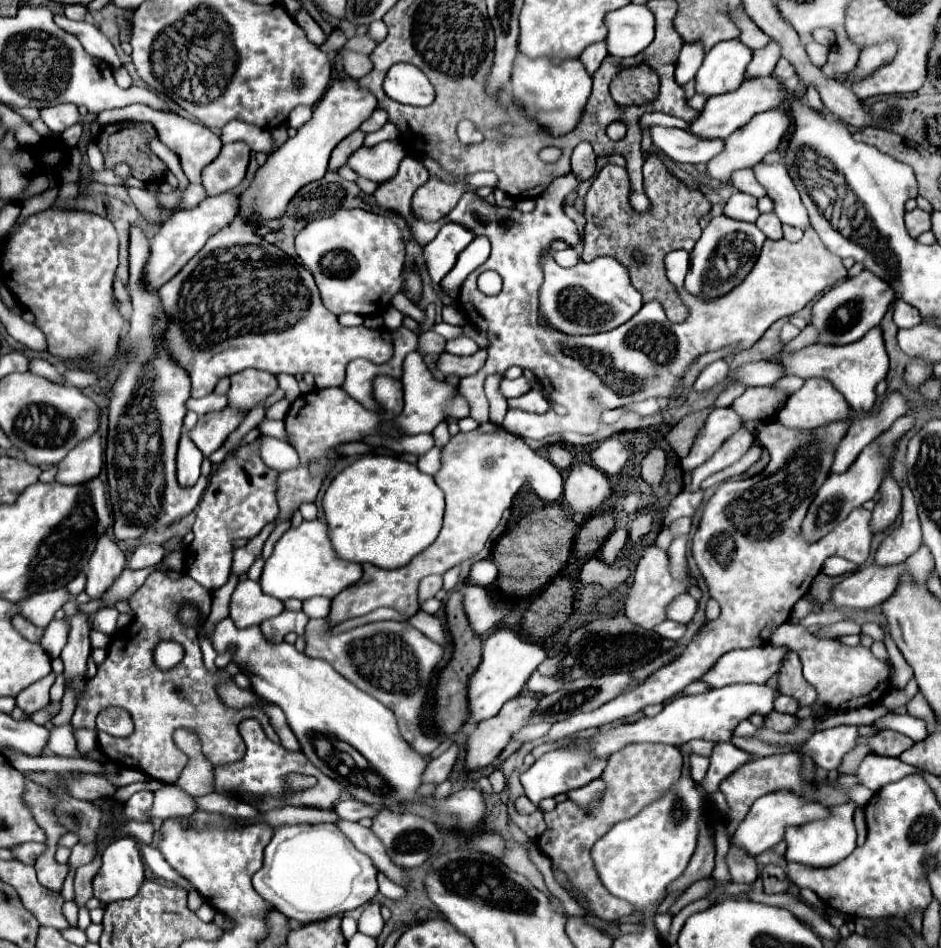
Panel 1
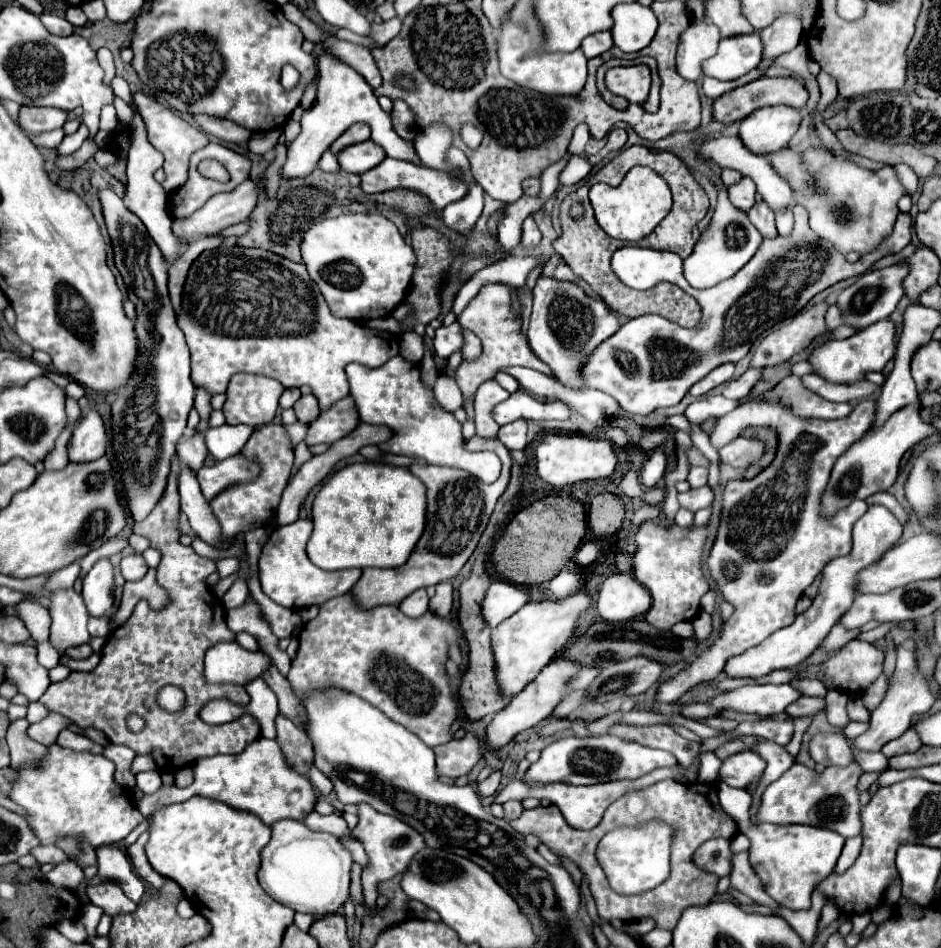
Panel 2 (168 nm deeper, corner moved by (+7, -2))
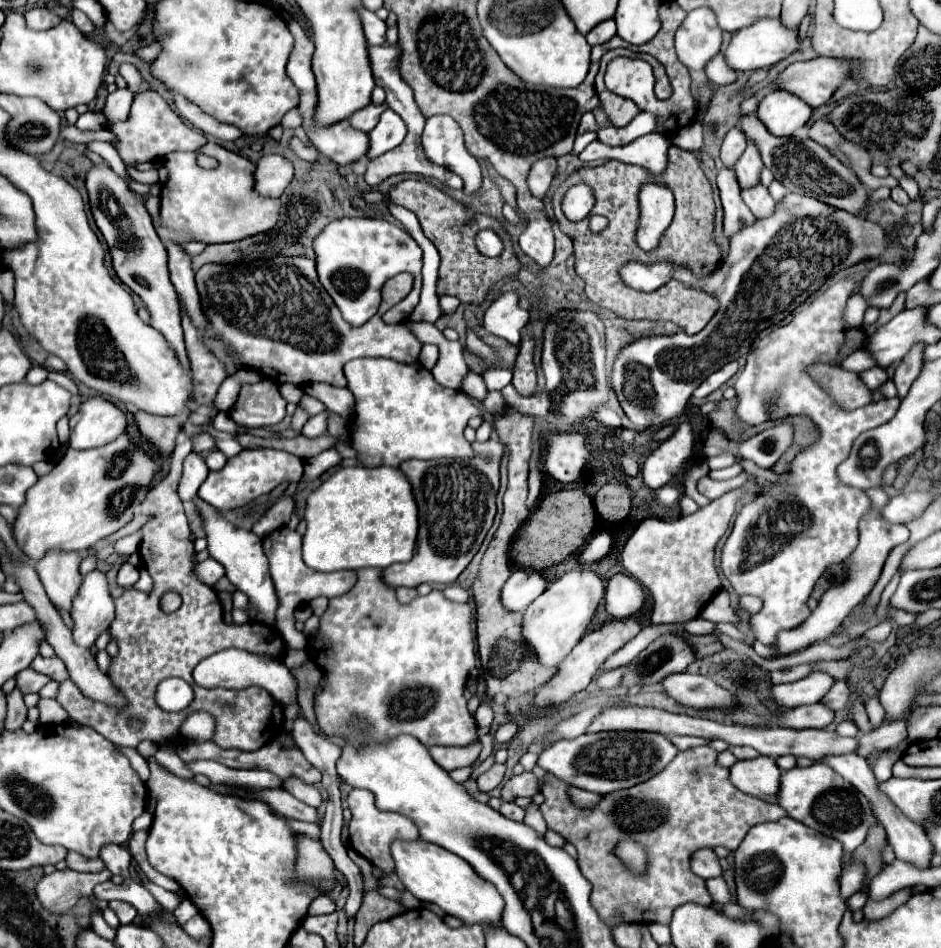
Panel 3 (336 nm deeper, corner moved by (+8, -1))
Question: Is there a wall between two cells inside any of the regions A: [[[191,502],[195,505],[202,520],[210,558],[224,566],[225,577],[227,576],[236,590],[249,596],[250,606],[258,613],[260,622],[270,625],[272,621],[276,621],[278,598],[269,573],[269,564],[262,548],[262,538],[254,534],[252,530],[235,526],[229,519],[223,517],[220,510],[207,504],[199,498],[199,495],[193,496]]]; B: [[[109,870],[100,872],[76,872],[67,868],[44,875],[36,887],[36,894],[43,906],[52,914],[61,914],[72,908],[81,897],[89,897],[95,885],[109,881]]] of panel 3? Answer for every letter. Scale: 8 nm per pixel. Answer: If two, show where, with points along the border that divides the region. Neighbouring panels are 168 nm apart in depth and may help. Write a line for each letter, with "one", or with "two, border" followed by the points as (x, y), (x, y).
A: one
B: one

